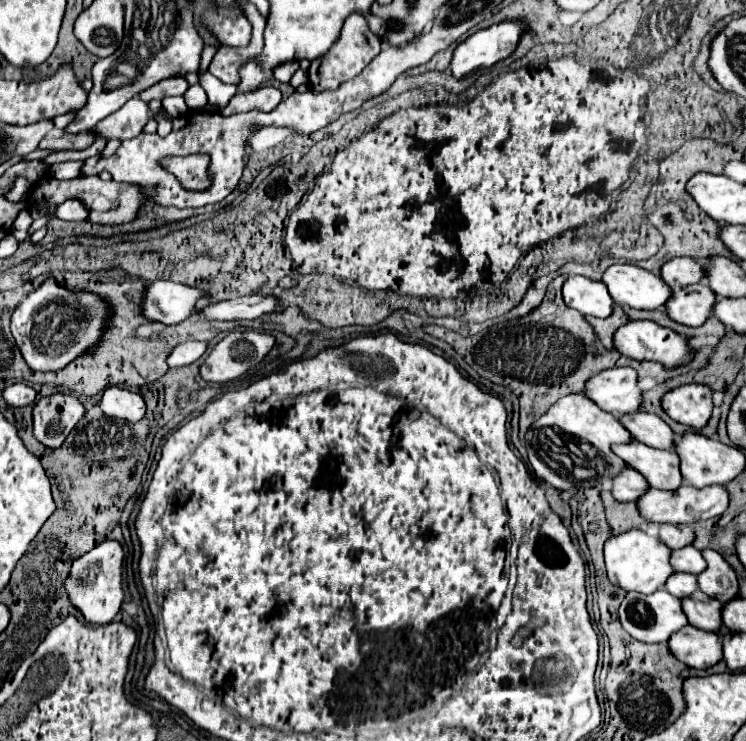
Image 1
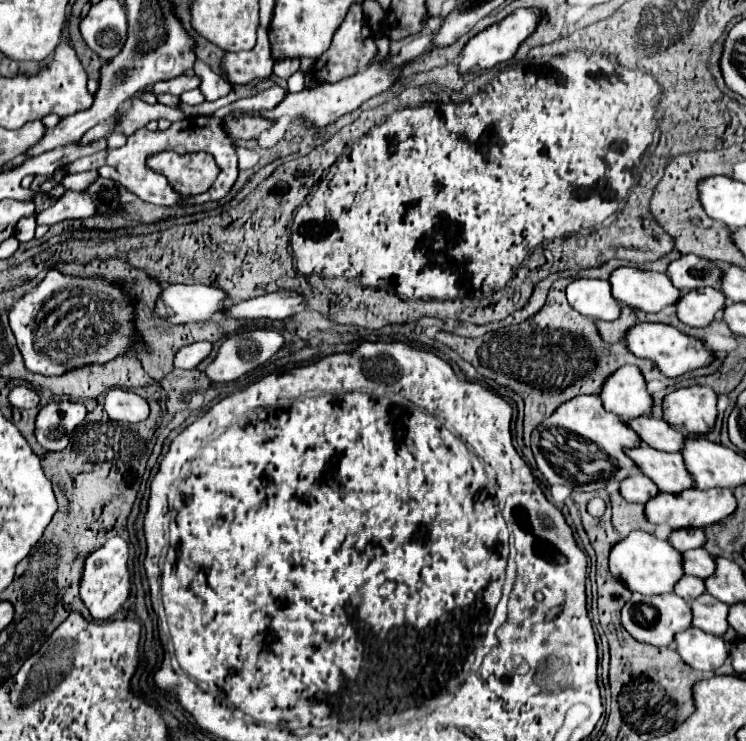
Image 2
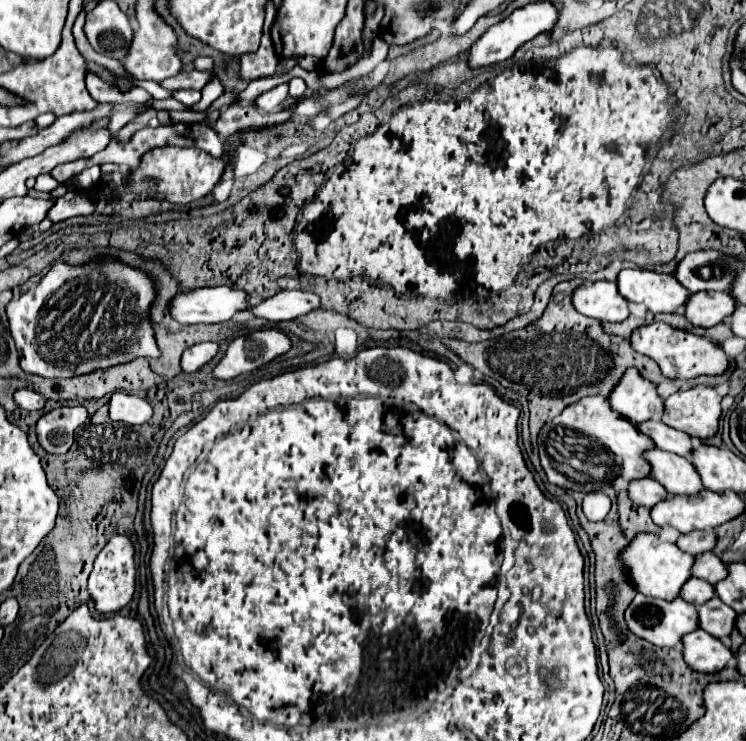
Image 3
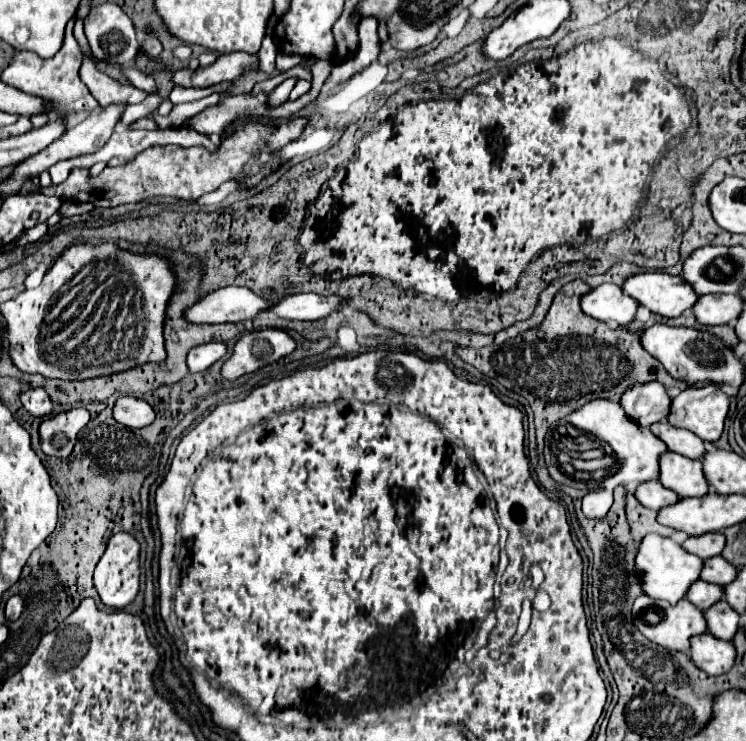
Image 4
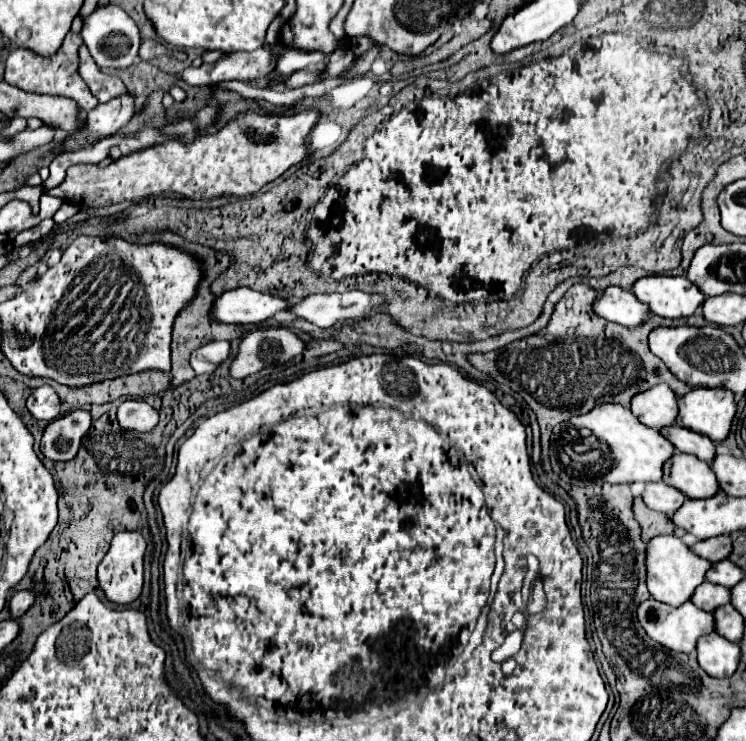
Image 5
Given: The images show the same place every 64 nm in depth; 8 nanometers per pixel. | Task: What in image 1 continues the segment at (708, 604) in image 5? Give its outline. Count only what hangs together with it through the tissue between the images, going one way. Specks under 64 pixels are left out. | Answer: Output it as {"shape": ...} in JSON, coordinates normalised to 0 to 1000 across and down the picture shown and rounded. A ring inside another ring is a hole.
{"shape":[[[903,772],[895,783],[893,783],[893,796],[906,804],[906,807],[920,807],[925,804],[930,796],[936,796],[933,788],[933,777],[922,775],[922,772]]]}

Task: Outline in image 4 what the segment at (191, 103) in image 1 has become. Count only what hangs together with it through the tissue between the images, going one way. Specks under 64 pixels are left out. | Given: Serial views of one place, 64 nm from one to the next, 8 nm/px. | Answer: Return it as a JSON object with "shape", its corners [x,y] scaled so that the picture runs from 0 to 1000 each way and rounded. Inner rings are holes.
{"shape":[[[236,116],[231,124],[228,124],[228,135],[233,140],[244,140],[244,138],[260,138],[260,135],[268,135],[273,132],[276,127],[282,127],[284,119],[244,119],[244,116]]]}

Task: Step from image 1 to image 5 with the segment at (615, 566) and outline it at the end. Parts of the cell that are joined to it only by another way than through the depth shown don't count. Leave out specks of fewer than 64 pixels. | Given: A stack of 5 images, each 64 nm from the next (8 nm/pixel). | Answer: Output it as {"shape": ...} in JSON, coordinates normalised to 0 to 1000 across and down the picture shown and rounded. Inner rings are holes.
{"shape":[[[877,723],[866,734],[866,791],[874,807],[893,812],[898,818],[912,818],[917,810],[925,810],[936,788],[944,785],[946,769],[954,764],[949,756],[933,750],[912,726],[906,723]]]}

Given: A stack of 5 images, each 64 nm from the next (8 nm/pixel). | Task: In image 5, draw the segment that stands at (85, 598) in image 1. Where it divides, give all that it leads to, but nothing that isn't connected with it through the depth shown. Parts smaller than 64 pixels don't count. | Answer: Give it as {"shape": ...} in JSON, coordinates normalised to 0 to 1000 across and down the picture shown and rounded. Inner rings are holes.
{"shape":[[[188,718],[153,721],[147,742],[142,745],[139,756],[131,764],[131,788],[147,812],[166,818],[188,804],[193,788],[193,745],[196,745],[196,731]]]}

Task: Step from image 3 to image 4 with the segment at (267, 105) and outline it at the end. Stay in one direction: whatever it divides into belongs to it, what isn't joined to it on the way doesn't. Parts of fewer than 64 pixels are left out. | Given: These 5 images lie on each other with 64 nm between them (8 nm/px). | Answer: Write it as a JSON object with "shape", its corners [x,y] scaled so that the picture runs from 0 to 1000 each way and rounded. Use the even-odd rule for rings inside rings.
{"shape":[[[386,105],[386,108],[381,108],[373,119],[367,119],[365,124],[357,127],[357,140],[359,140],[362,146],[370,146],[370,143],[381,140],[381,138],[386,135],[386,127],[389,127],[389,121],[394,119],[394,113],[397,113],[397,105]]]}

